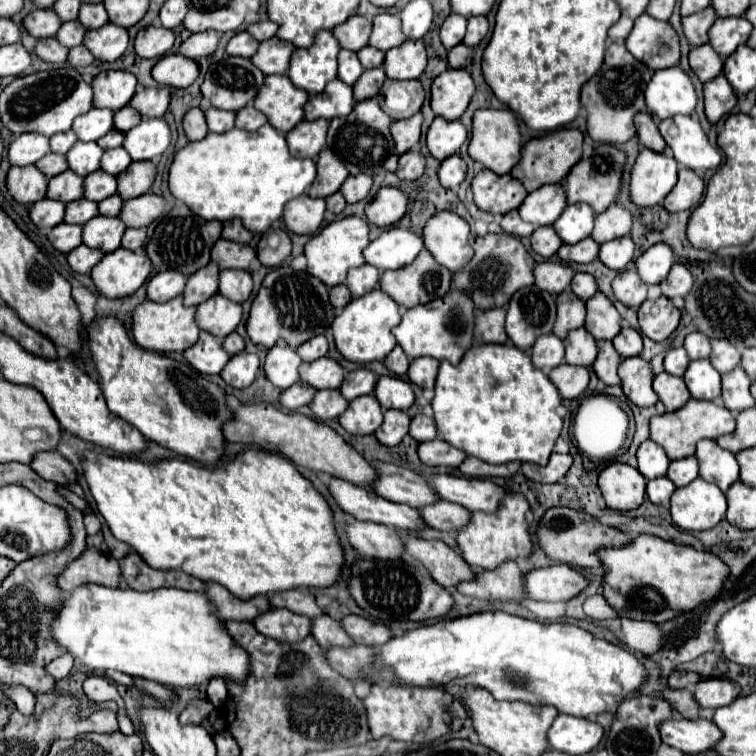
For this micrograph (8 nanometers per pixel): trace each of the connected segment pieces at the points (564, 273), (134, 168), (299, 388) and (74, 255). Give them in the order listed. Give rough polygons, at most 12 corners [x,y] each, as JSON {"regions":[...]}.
{"regions":[[[560,262],[534,266],[536,286],[550,294],[570,286],[574,270]],[[132,162],[118,176],[124,200],[150,192],[156,180],[152,162]],[[298,382],[280,394],[280,404],[298,410],[314,400],[316,388]],[[82,244],[68,254],[74,272],[86,274],[104,252]]]}

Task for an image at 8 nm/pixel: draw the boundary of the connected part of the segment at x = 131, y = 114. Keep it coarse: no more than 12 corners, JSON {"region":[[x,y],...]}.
{"region":[[132,106],[114,112],[114,128],[132,130],[142,120]]}

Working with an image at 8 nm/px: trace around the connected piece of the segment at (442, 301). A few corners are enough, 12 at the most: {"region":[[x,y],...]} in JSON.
{"region":[[452,288],[406,310],[392,334],[410,358],[458,364],[474,304]]}

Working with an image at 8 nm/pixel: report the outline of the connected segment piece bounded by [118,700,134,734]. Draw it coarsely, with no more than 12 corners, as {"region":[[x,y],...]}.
{"region":[[118,700],[118,724],[122,734],[134,734],[130,718],[124,714],[124,702]]}

